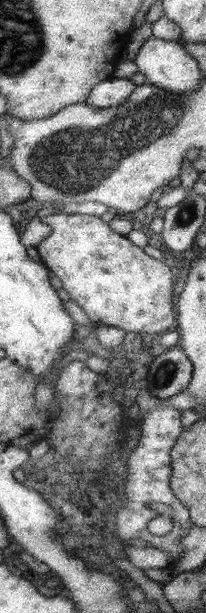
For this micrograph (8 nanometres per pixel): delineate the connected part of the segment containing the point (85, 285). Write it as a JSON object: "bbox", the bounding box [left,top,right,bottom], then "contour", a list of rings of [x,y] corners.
{"bbox":[39,212,174,335],"contour":[[[61,212],[41,219],[52,232],[39,243],[39,255],[44,265],[59,277],[70,299],[85,311],[93,324],[149,335],[163,334],[174,328],[174,288],[169,266],[133,245],[126,236],[111,230],[99,216]]]}

